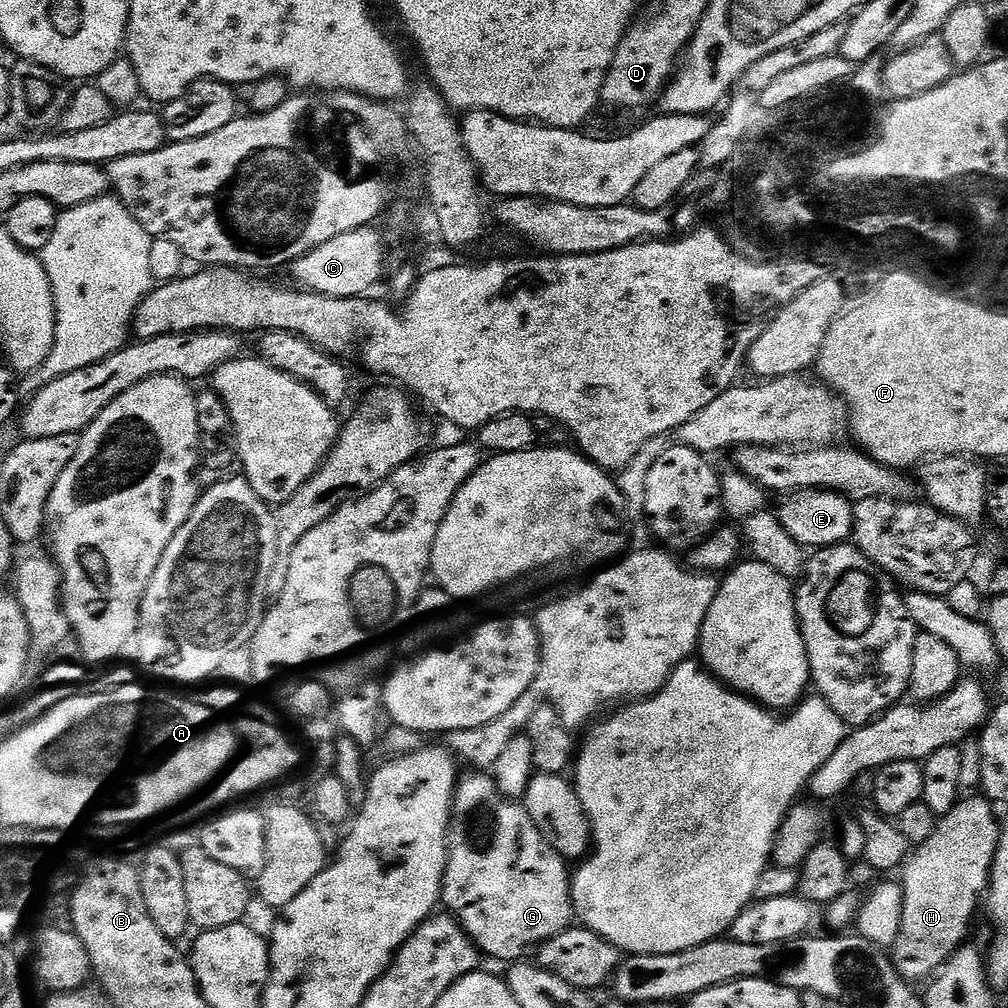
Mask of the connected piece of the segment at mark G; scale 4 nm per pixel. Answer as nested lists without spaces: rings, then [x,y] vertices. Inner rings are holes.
[[[472,774],[459,781],[453,805],[454,819],[450,825],[450,851],[444,875],[442,904],[460,921],[465,934],[471,936],[485,957],[520,962],[528,948],[552,940],[567,928],[573,927],[572,876],[569,861],[563,860],[542,838],[542,830],[534,826],[523,803],[504,796],[495,779],[488,774]]]

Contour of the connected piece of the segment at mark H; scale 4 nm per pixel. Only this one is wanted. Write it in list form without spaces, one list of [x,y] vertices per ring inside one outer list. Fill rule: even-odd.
[[[980,794],[957,800],[950,814],[937,819],[934,834],[930,834],[930,838],[926,838],[926,842],[909,855],[902,869],[902,926],[895,944],[890,949],[890,959],[898,974],[909,982],[924,979],[927,981],[933,974],[939,973],[957,948],[969,939],[968,927],[972,924],[976,907],[979,904],[981,907],[982,897],[987,893],[992,878],[992,863],[1000,845],[1002,825],[996,821],[992,808],[993,801]]]

